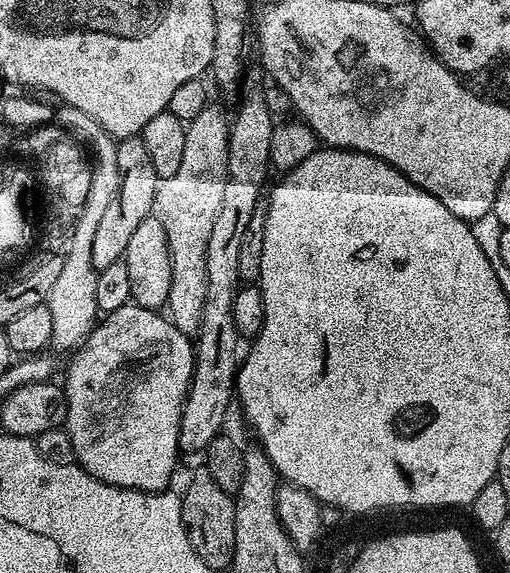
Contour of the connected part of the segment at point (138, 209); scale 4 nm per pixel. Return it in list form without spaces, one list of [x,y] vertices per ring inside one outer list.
[[[140,135],[129,136],[126,140],[116,141],[117,153],[113,160],[117,163],[117,172],[121,181],[117,184],[117,204],[110,208],[101,208],[99,226],[95,226],[94,241],[91,242],[91,262],[97,270],[107,266],[115,266],[115,262],[124,260],[127,242],[131,242],[135,230],[148,216],[153,215],[155,190],[159,178],[155,174],[155,165],[151,162],[151,154],[147,154],[147,146]]]

